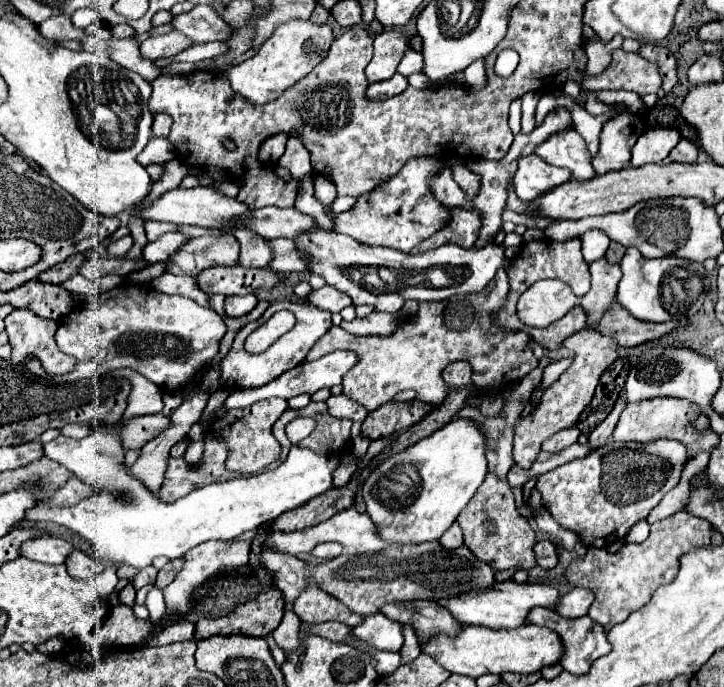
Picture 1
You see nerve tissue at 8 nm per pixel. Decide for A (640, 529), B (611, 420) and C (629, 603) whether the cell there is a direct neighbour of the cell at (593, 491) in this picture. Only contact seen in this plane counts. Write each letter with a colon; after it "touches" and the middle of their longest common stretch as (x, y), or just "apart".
A: touches (633, 525)
B: touches (602, 445)
C: touches (597, 547)

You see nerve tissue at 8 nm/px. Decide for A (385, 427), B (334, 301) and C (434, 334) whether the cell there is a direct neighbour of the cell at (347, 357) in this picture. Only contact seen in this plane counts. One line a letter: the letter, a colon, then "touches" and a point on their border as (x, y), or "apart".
A: apart
B: apart
C: touches (334, 351)

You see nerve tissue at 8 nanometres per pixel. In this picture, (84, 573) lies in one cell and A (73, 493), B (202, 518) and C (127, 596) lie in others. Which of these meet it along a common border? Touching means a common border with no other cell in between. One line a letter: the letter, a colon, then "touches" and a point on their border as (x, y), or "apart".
A: apart
B: touches (101, 560)
C: apart

